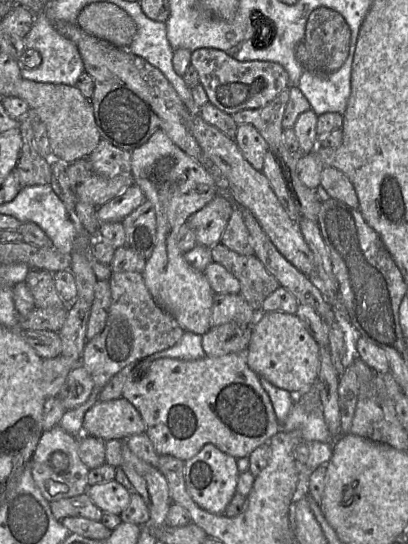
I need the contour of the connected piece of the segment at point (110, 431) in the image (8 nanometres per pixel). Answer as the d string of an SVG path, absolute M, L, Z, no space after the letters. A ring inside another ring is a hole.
M120 397L97 401L86 411L83 433L102 441L125 440L145 432L145 423L139 411L127 399Z

